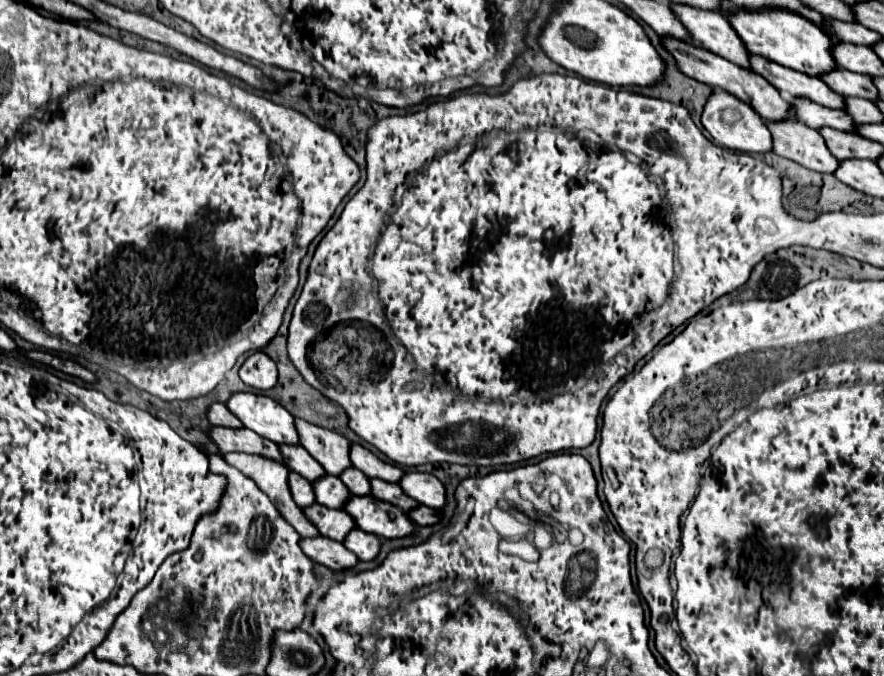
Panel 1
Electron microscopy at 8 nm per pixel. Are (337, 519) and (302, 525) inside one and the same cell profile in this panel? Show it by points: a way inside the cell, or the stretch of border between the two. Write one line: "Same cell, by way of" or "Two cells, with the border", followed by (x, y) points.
Two cells, with the border (303, 509), (306, 518), (308, 518), (310, 522), (313, 522), (316, 525), (319, 535)

